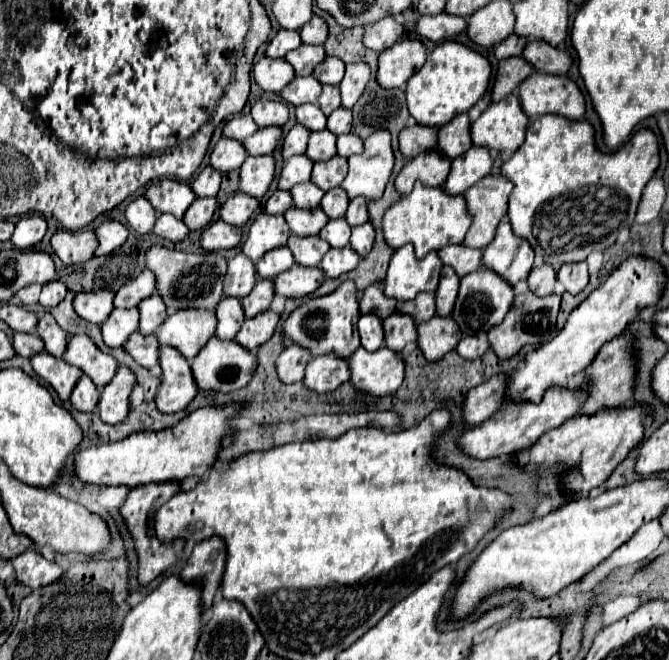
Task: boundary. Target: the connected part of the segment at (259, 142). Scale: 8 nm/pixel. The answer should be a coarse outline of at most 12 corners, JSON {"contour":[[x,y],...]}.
{"contour":[[280,127],[258,129],[242,145],[248,155],[270,155],[282,139]]}

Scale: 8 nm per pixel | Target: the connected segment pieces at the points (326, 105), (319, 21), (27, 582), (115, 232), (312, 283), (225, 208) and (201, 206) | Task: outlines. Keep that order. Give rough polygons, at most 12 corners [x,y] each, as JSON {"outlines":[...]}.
{"outlines":[[[324,85],[318,107],[328,117],[340,107],[336,85]],[[312,17],[298,33],[304,45],[322,45],[328,25]],[[36,549],[12,559],[16,583],[40,589],[62,569]],[[104,221],[94,233],[96,257],[112,253],[128,237],[118,221]],[[292,265],[274,279],[282,297],[308,297],[324,281],[318,267]],[[236,193],[220,207],[220,219],[244,227],[258,199]],[[214,197],[194,199],[182,221],[190,231],[204,229],[216,211]]]}

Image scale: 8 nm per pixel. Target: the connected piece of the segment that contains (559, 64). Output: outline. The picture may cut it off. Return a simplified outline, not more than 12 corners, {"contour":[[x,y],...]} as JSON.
{"contour":[[544,41],[526,43],[522,57],[540,73],[566,75],[572,57]]}

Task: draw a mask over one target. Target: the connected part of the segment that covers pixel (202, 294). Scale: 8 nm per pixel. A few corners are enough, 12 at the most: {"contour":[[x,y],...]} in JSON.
{"contour":[[146,251],[156,293],[172,309],[214,309],[226,257]]}

